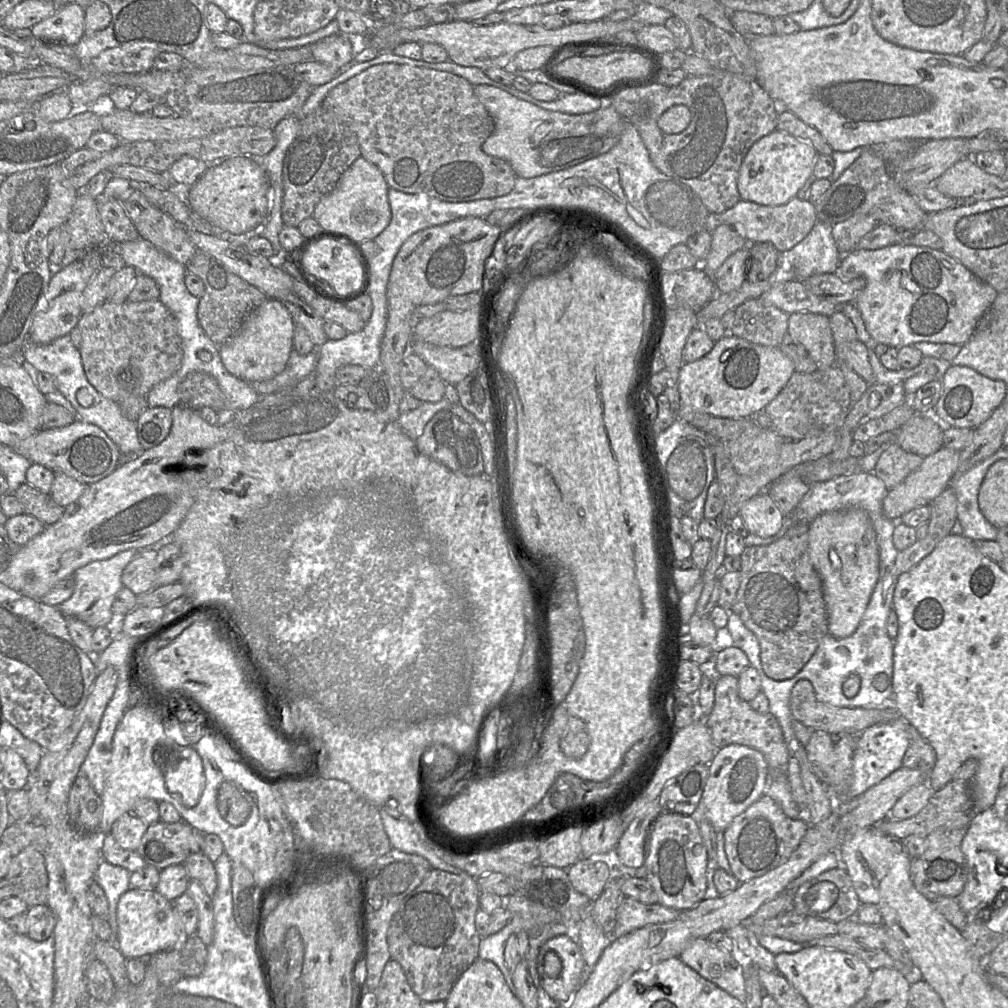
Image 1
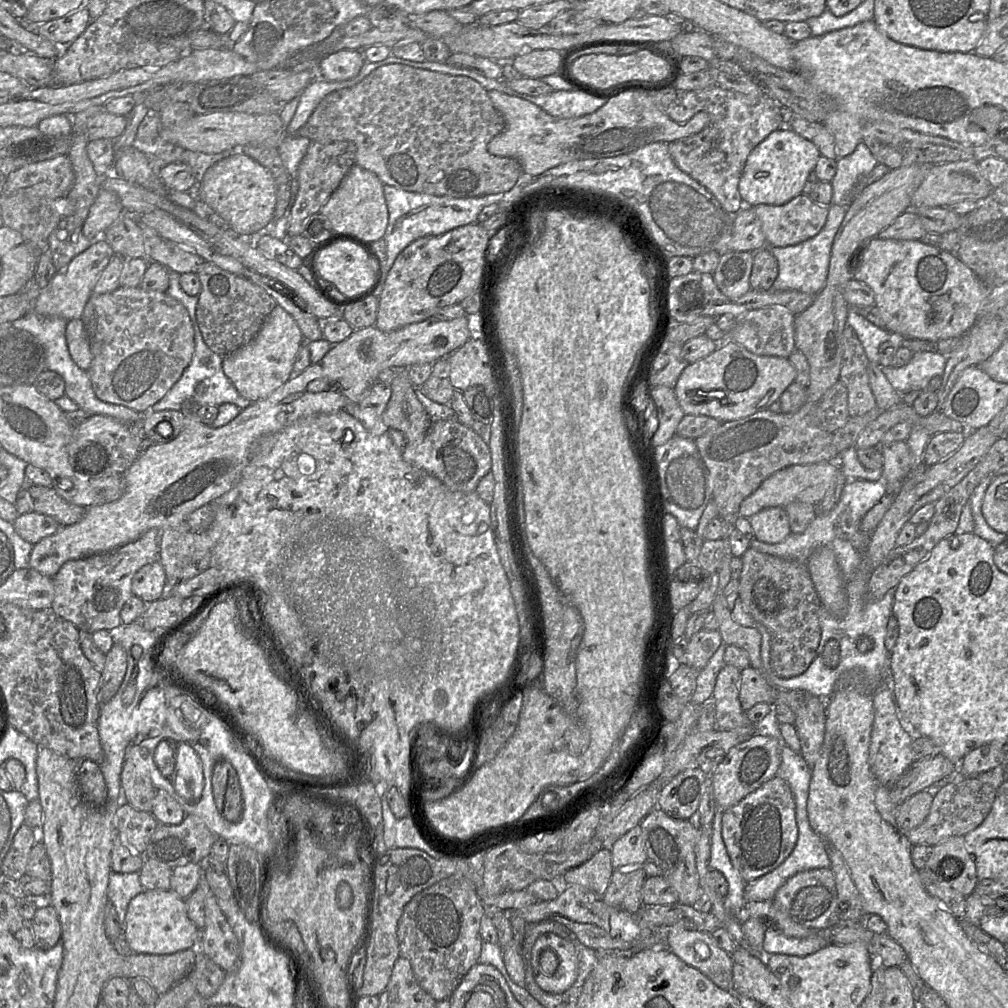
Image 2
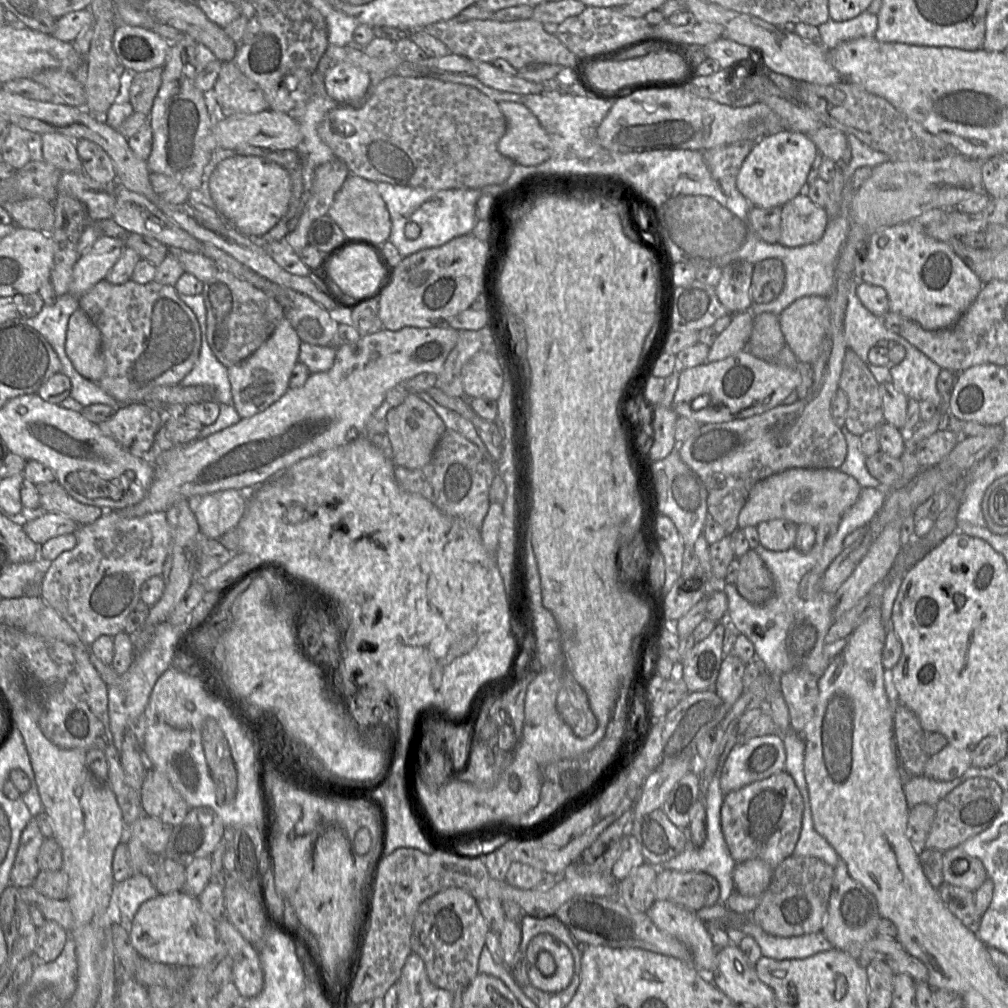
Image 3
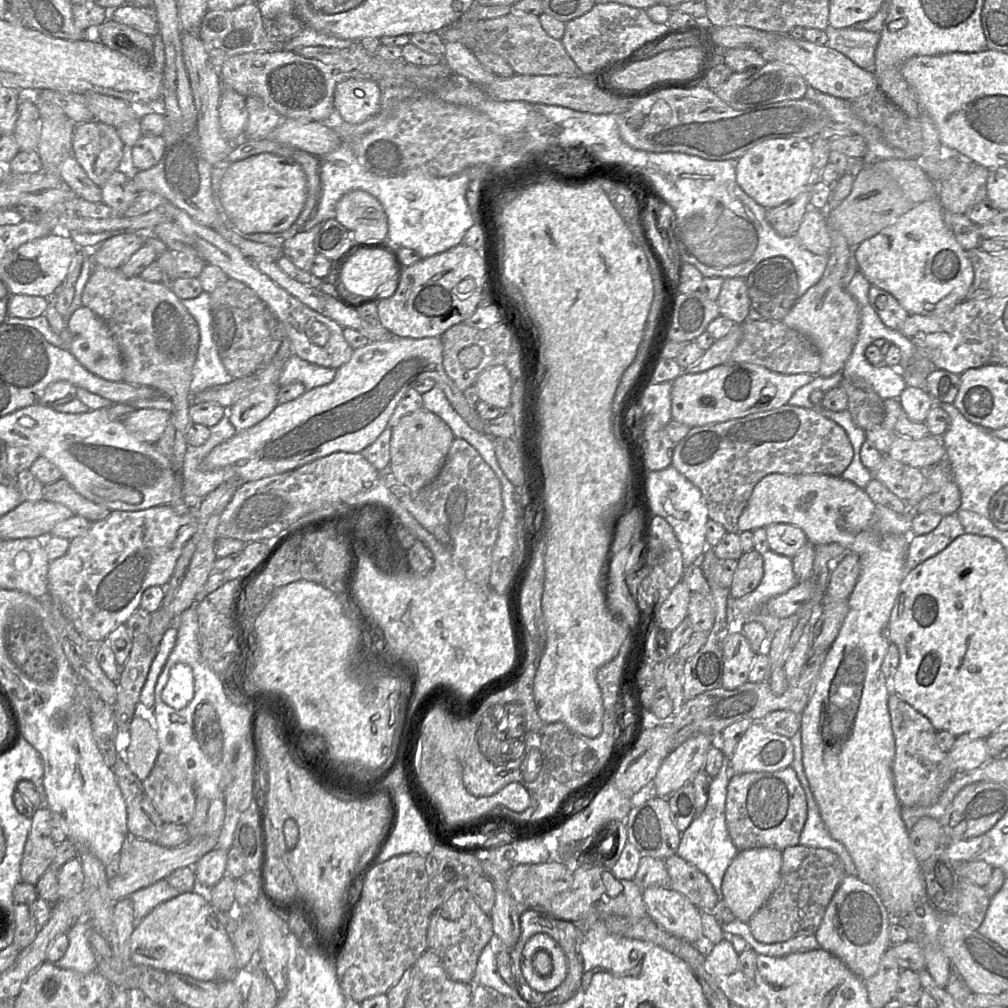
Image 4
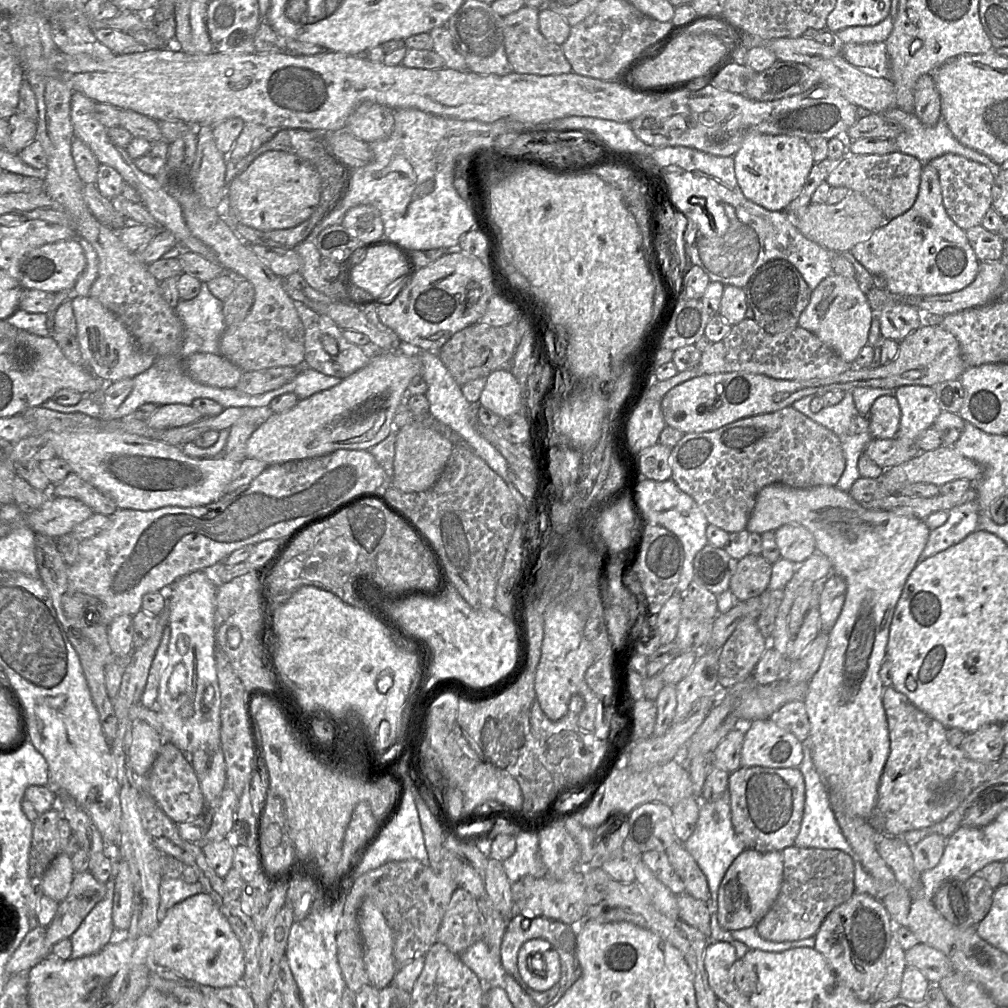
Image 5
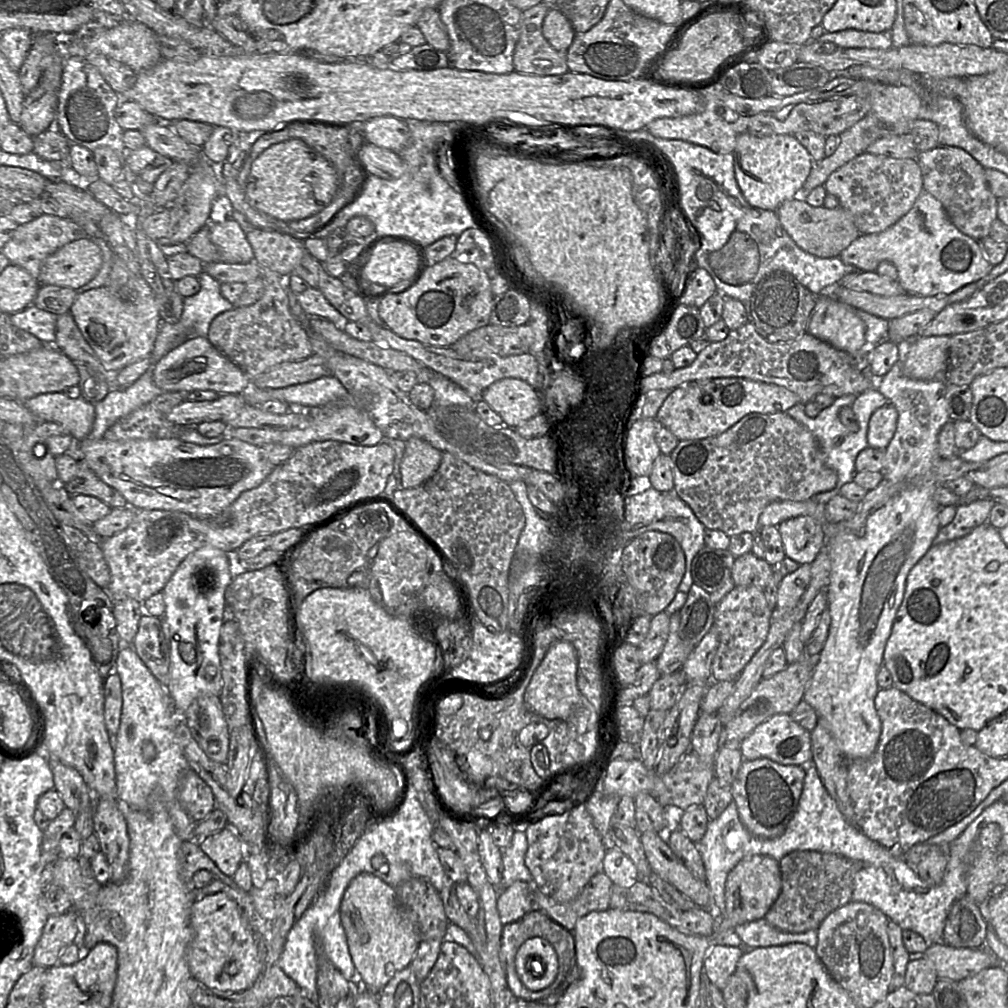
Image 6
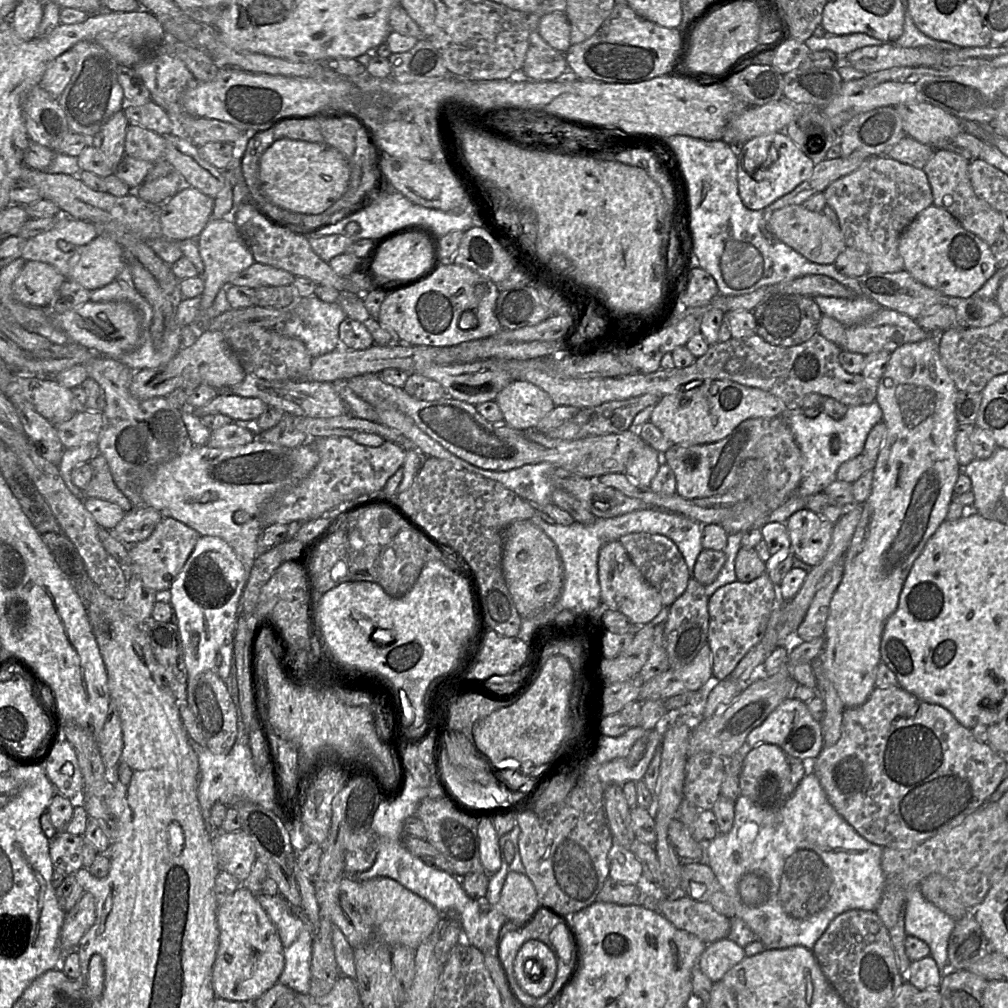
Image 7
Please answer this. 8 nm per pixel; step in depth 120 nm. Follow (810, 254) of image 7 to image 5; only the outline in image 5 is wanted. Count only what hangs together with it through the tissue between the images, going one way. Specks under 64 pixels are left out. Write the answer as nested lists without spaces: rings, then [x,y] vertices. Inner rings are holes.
[[[849,191],[847,196],[837,204],[809,204],[802,211],[795,213],[795,227],[810,241],[817,243],[828,251],[850,252],[859,242],[869,236],[885,223],[881,211],[871,205],[860,193]]]

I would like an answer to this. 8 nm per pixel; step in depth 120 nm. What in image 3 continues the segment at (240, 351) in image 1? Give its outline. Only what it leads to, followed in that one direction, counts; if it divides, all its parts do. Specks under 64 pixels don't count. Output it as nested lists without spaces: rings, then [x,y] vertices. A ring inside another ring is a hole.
[[[284,317],[252,355],[228,368],[233,406],[241,419],[262,412],[286,392],[291,372],[298,361],[300,344],[296,331]]]

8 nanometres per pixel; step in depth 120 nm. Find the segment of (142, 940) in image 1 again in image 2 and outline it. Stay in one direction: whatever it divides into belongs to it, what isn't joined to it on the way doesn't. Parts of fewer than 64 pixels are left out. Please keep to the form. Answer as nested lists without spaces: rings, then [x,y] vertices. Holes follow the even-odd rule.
[[[144,890],[128,905],[124,938],[133,953],[166,955],[195,949],[199,944],[200,931],[187,915],[185,899],[171,890]]]

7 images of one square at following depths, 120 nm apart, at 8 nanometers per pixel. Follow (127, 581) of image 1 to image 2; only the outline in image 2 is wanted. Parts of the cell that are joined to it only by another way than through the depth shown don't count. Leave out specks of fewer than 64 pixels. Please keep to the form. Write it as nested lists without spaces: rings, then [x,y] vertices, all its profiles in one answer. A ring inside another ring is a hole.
[[[159,560],[141,567],[133,576],[131,584],[134,596],[150,603],[166,594],[166,575]]]

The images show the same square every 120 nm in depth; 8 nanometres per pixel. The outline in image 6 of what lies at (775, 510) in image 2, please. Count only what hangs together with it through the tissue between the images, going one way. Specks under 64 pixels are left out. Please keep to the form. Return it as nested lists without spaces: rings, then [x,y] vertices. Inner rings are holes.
[[[798,516],[777,526],[785,555],[799,564],[812,564],[826,543],[822,525],[810,516]]]

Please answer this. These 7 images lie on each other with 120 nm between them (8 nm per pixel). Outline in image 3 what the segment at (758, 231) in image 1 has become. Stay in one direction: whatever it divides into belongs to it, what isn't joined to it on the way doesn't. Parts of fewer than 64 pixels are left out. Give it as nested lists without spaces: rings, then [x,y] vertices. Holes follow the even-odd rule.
[[[799,194],[782,206],[779,243],[786,247],[799,247],[819,241],[828,224],[825,209],[814,204],[806,194]]]

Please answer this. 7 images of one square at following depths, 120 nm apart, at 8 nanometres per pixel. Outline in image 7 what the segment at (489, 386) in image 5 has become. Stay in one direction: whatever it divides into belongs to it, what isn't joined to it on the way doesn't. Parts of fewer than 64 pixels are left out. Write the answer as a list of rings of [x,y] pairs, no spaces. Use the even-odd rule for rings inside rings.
[[[512,381],[498,393],[495,402],[503,413],[505,423],[520,430],[535,428],[538,422],[555,407],[548,393],[528,381]]]

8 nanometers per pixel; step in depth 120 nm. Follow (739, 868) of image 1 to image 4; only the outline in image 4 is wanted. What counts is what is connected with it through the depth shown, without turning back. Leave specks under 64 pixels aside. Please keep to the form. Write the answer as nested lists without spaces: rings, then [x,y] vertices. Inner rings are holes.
[[[790,766],[775,772],[736,774],[728,783],[725,813],[728,832],[738,851],[760,847],[783,851],[799,844],[807,819],[807,800]]]

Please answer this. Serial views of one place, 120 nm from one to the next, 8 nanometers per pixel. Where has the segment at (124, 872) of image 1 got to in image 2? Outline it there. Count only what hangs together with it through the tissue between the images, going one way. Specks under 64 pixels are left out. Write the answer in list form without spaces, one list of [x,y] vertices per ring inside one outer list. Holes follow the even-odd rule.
[[[111,871],[109,876],[107,895],[108,900],[115,907],[121,925],[124,925],[126,912],[130,901],[144,891],[140,883],[139,872],[117,873]]]

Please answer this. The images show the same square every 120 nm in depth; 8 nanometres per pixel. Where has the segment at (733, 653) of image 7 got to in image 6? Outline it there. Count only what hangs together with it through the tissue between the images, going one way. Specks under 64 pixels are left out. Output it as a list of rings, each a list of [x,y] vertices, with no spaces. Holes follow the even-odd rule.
[[[736,586],[715,605],[713,625],[718,631],[719,645],[712,663],[712,681],[735,681],[765,642],[772,613],[764,590],[755,586]]]

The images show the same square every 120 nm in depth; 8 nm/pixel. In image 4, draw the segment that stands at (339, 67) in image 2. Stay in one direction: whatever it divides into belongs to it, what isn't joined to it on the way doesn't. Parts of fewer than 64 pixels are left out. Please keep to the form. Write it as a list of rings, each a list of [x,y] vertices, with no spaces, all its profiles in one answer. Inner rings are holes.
[[[350,78],[336,86],[333,104],[340,121],[359,124],[379,113],[381,88],[370,79]]]

